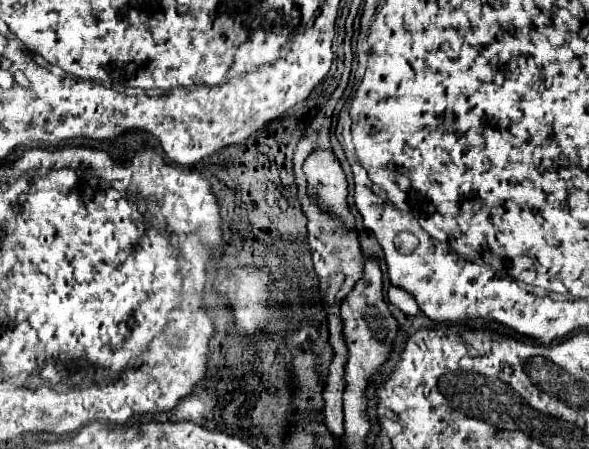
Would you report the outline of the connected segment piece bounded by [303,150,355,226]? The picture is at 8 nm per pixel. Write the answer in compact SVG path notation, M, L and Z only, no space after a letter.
M317 150L305 160L305 176L313 198L319 198L323 210L337 214L345 226L353 226L355 218L347 206L347 180L333 152Z

